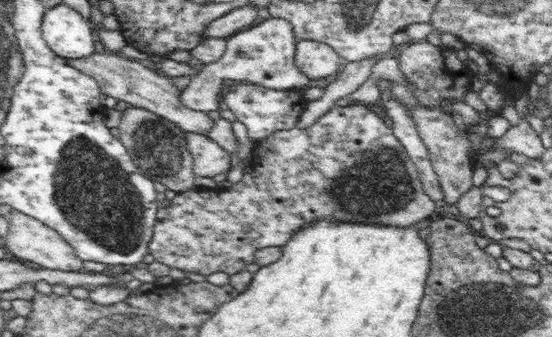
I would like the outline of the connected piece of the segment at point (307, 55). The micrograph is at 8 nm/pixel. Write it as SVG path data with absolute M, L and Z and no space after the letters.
M299 40L296 43L296 66L310 79L325 81L329 75L337 75L344 59L332 47L318 41Z

